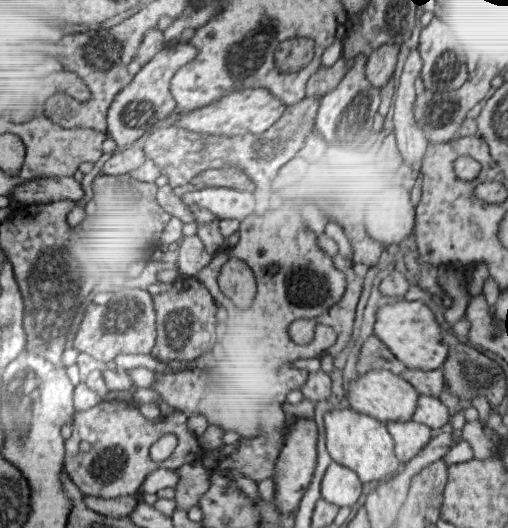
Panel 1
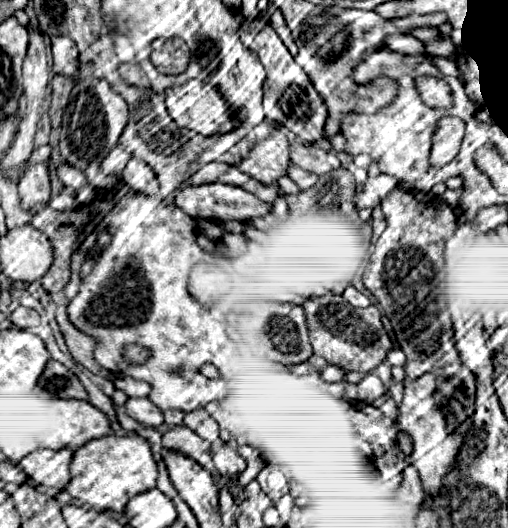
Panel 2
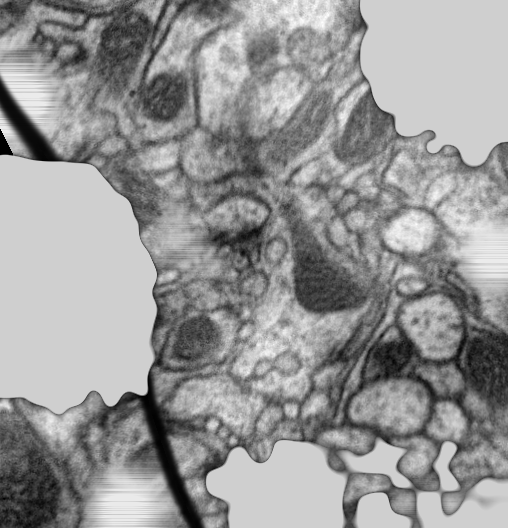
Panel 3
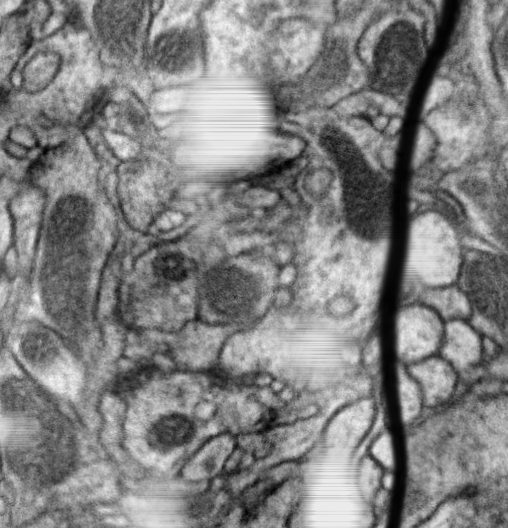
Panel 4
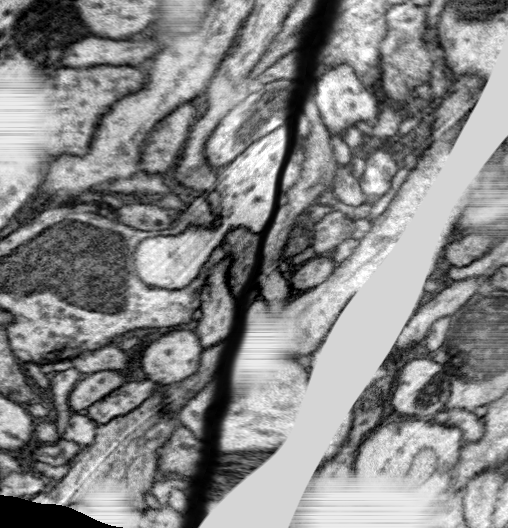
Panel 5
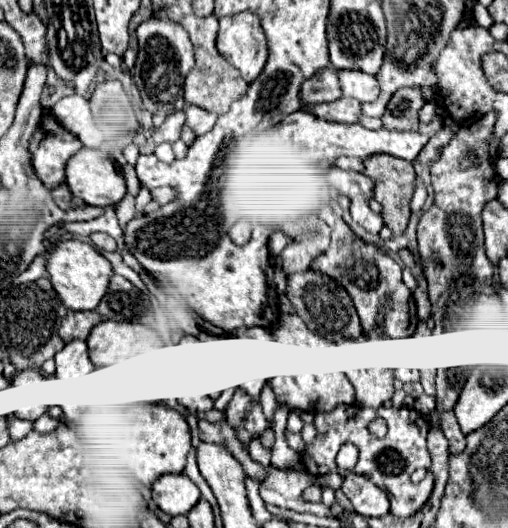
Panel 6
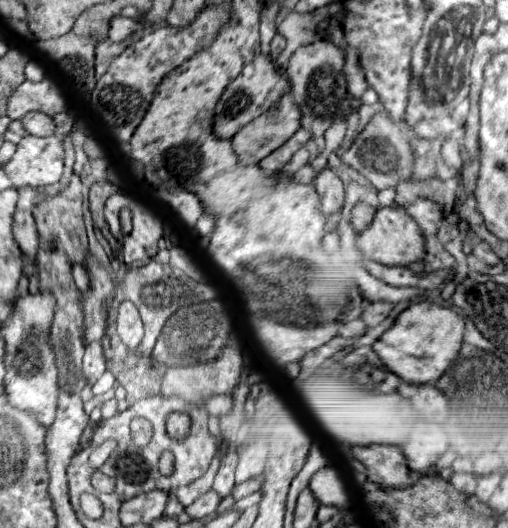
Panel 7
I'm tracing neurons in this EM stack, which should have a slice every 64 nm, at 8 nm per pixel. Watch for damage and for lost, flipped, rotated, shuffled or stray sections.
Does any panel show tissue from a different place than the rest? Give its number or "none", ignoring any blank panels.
5

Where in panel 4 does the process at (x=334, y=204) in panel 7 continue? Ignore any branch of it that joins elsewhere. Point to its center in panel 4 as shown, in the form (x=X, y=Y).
(x=387, y=106)

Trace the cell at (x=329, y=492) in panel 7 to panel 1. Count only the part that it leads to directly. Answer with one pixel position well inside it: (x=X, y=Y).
(x=342, y=486)

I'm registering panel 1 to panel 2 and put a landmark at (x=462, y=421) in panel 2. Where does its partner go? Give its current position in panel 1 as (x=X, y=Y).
(x=14, y=409)

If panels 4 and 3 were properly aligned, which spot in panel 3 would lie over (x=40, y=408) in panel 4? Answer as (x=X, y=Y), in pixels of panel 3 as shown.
(x=29, y=448)

